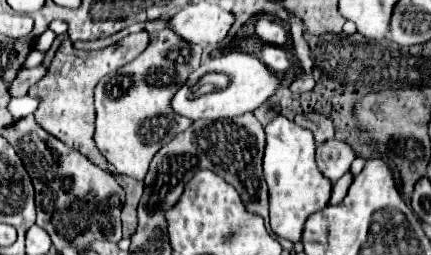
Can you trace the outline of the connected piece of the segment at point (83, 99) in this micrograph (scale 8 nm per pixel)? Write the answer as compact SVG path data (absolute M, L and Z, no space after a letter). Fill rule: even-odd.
M138 32L130 34L124 40L110 44L102 50L78 50L74 44L64 38L60 48L56 50L52 64L48 66L48 72L42 80L38 80L34 86L30 86L28 96L34 96L40 100L40 106L36 110L36 122L52 136L56 136L66 146L78 150L92 162L92 134L94 134L94 100L92 92L94 86L102 76L108 72L116 72L122 64L134 60L148 44L148 34Z

